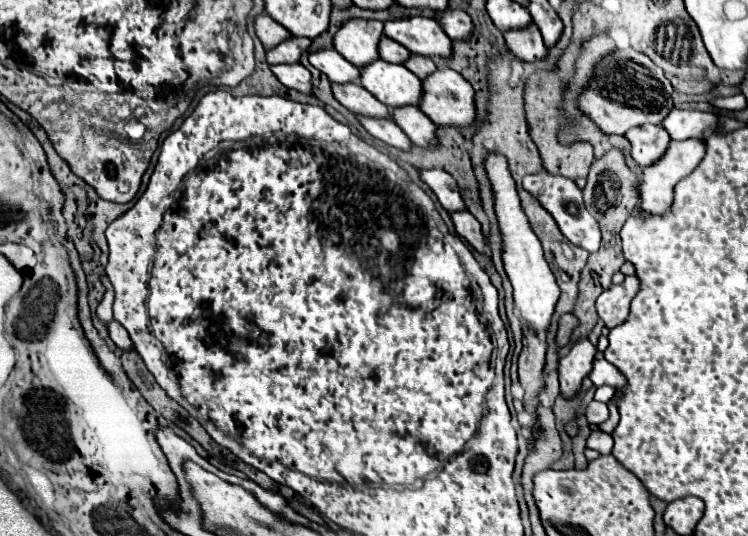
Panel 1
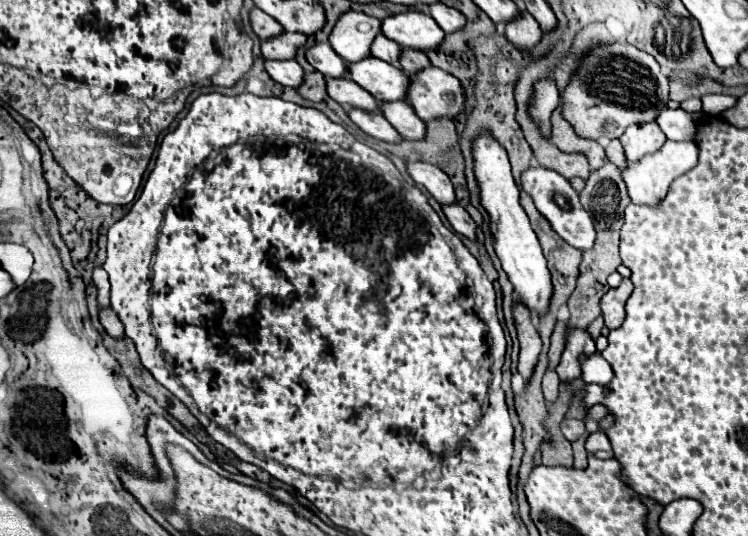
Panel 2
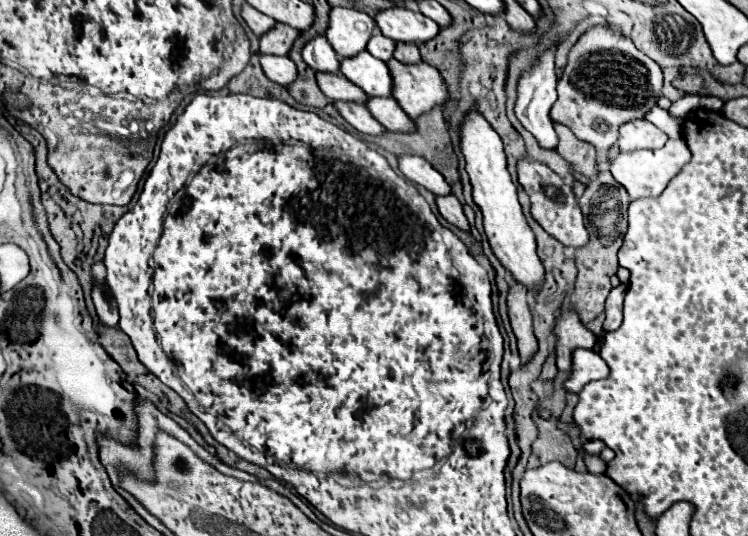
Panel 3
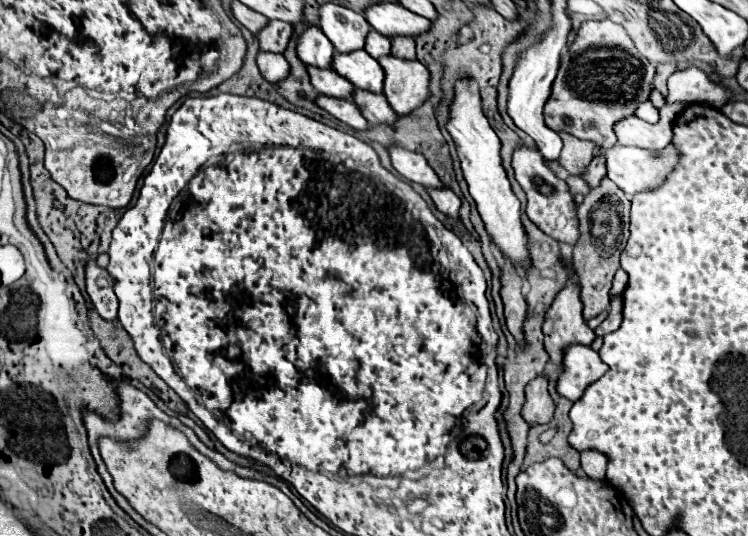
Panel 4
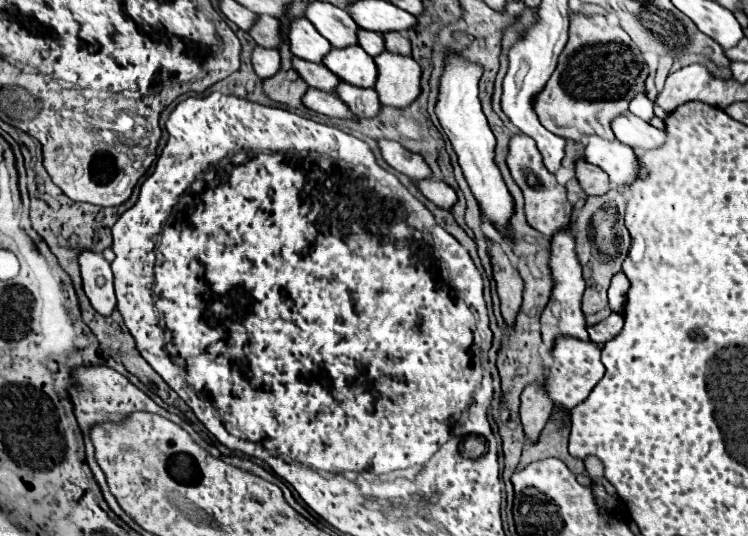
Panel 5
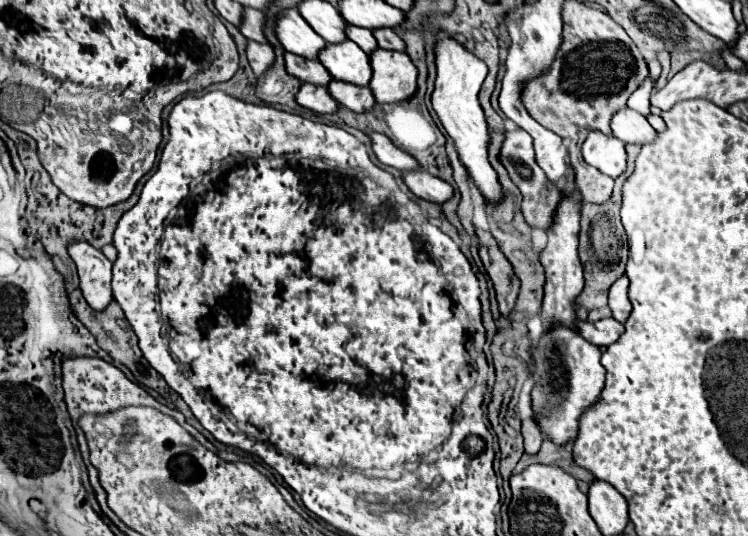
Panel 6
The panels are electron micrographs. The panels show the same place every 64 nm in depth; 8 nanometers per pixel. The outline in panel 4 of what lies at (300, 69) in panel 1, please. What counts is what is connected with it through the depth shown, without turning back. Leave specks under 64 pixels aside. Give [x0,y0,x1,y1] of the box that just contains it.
[256,52,290,84]

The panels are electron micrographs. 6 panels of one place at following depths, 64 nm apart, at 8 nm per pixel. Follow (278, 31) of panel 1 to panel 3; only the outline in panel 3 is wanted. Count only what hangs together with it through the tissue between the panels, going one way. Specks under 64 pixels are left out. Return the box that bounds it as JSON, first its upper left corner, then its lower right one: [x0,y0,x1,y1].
[240,4,276,36]

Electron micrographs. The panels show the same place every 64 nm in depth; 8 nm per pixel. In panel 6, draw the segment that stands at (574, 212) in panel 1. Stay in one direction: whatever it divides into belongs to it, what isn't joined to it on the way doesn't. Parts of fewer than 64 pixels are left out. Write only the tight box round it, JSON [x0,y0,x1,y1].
[500,128,560,230]

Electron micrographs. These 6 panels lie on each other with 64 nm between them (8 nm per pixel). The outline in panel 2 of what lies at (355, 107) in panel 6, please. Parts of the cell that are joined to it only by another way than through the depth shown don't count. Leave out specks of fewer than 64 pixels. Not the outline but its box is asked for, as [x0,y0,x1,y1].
[380,100,426,140]

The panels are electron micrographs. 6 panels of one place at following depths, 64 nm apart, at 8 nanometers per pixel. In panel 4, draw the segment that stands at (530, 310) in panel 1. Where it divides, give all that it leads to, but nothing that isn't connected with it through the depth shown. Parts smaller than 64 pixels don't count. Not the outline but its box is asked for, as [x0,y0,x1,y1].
[446,78,528,276]

